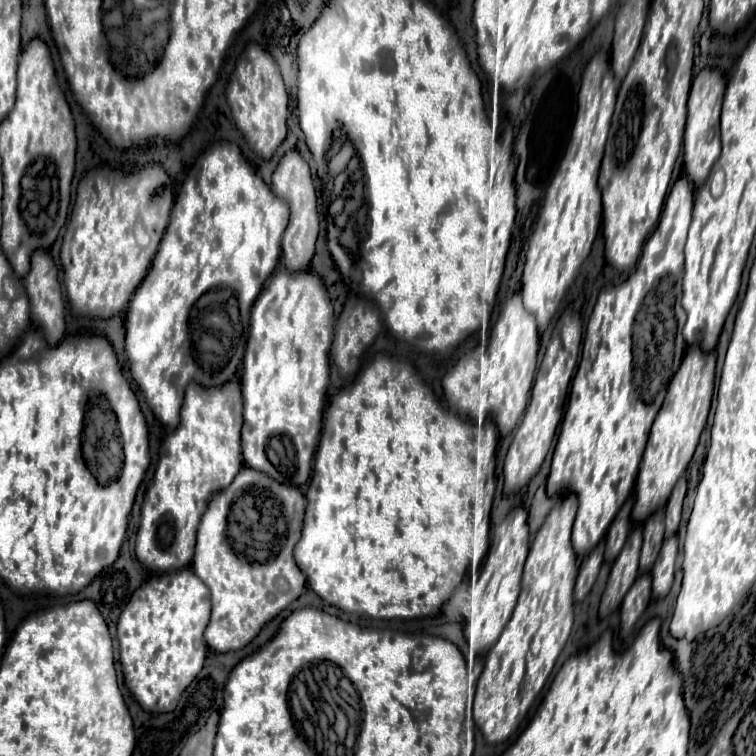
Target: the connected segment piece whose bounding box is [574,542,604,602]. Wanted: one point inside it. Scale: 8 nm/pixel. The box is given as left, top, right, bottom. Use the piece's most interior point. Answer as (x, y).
(590, 567)

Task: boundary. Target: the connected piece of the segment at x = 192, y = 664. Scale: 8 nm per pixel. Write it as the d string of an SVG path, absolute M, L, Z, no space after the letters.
M190 568L152 576L132 594L132 600L120 614L116 636L124 684L146 712L172 712L178 706L182 692L200 674L208 652L202 640L208 616L208 588L196 580L196 574Z

